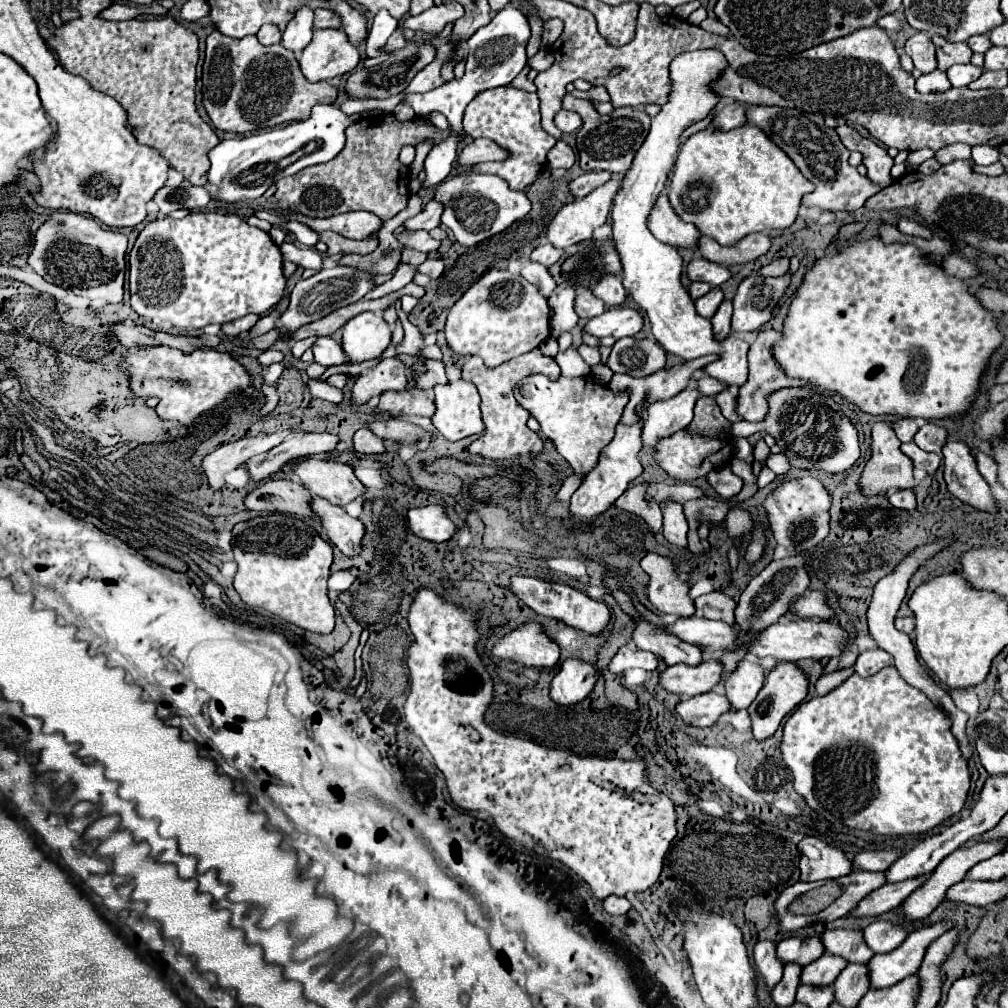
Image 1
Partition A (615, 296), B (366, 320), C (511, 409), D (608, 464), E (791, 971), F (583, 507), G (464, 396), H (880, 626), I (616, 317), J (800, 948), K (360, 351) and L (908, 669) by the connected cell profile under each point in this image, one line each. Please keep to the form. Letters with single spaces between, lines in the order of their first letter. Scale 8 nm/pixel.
A
B K
C
D F
E
G
H L
I
J

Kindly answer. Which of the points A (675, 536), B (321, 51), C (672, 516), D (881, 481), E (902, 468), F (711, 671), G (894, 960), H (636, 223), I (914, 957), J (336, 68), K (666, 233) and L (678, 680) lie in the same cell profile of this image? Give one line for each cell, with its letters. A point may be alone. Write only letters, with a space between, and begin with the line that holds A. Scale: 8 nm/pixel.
A C
B J
D E
F L
G I
H
K

